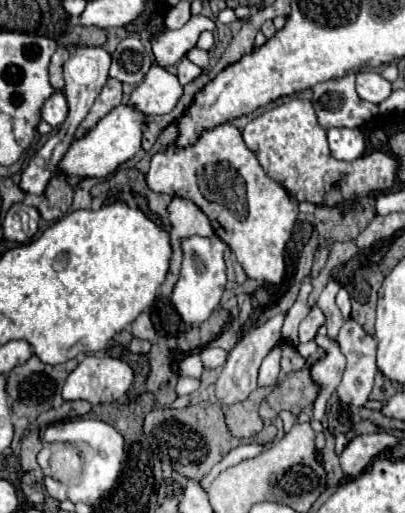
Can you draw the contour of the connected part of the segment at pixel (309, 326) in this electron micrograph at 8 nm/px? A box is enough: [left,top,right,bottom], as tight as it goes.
[299,306,325,344]

